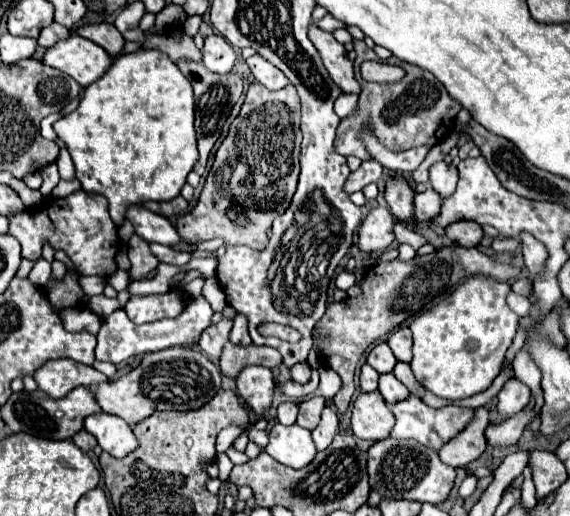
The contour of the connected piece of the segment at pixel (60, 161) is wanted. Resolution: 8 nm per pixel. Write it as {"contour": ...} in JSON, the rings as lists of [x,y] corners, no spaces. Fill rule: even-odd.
{"contour":[[[61,148],[56,160],[59,175],[62,180],[72,180],[75,178],[75,168],[71,156],[66,148]]]}

